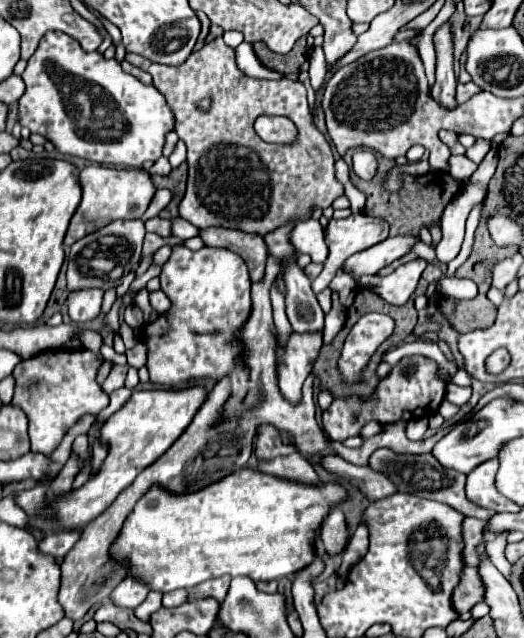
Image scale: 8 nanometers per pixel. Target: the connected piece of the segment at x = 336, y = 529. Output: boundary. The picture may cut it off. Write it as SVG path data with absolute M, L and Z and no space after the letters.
M332 508L320 528L320 538L322 538L326 552L338 554L346 544L346 536L348 536L348 532L346 532L346 520L344 520L342 510Z

